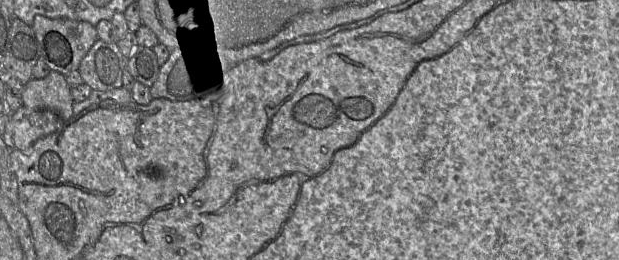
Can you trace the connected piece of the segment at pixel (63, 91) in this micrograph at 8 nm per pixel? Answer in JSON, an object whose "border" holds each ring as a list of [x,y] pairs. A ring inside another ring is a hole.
{"border":[[[51,70],[43,79],[31,79],[24,85],[20,98],[25,107],[51,110],[63,121],[68,121],[73,115],[71,88],[65,76],[57,71]]]}

